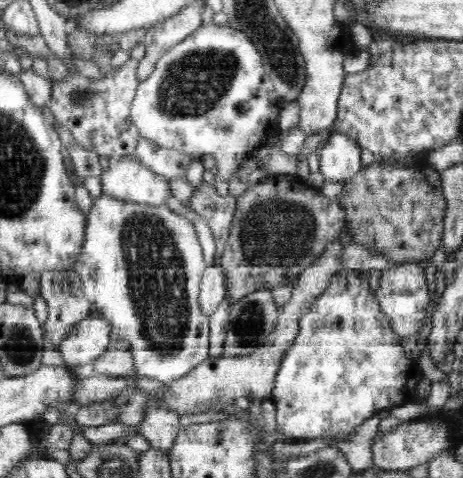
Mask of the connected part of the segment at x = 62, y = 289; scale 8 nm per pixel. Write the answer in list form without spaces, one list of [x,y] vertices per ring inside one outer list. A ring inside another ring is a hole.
[[[48,270],[41,273],[39,283],[39,294],[46,300],[48,317],[43,324],[45,333],[43,338],[58,349],[60,342],[69,334],[74,326],[77,325],[86,315],[91,312],[91,302],[85,298],[81,287],[81,280],[76,271],[73,270]]]

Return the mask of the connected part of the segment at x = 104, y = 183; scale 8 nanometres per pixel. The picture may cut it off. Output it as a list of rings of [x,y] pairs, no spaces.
[[[136,154],[122,156],[100,178],[102,194],[121,201],[163,206],[173,196],[168,179],[144,166]]]

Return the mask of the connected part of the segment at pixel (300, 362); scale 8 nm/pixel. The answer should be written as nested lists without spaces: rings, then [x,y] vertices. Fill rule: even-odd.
[[[342,269],[336,274],[332,274],[328,287],[325,288],[324,294],[320,294],[309,310],[300,318],[300,330],[297,331],[296,340],[292,346],[285,351],[284,358],[281,359],[280,368],[274,380],[273,396],[271,400],[276,405],[276,425],[280,436],[290,441],[326,438],[326,437],[343,437],[352,435],[354,430],[370,418],[378,415],[381,411],[391,410],[403,404],[413,403],[417,396],[416,386],[423,377],[422,371],[418,364],[404,355],[401,345],[401,335],[396,334],[393,330],[390,319],[380,308],[379,300],[374,298],[374,294],[368,288],[369,271],[360,272],[360,270]]]

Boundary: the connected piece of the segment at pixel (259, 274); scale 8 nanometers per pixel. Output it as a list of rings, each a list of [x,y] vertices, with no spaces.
[[[268,174],[262,182],[250,185],[237,199],[237,212],[226,248],[217,257],[226,275],[230,306],[260,289],[272,290],[278,285],[294,287],[302,271],[340,236],[345,224],[344,213],[339,204],[297,174]]]

